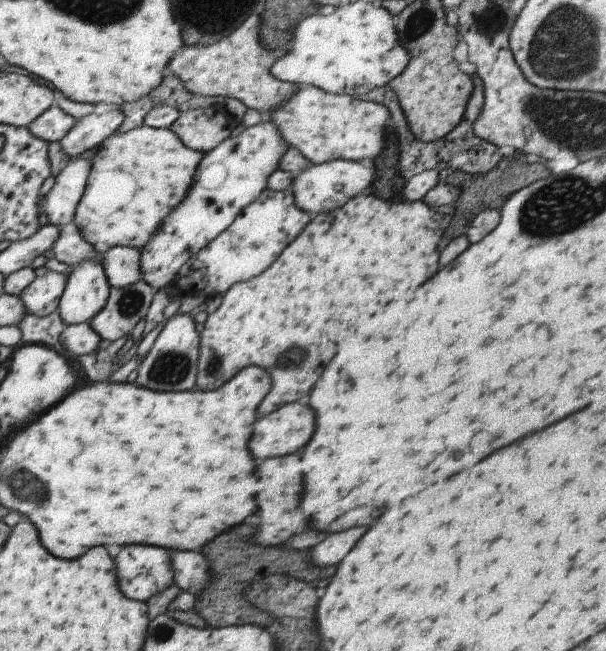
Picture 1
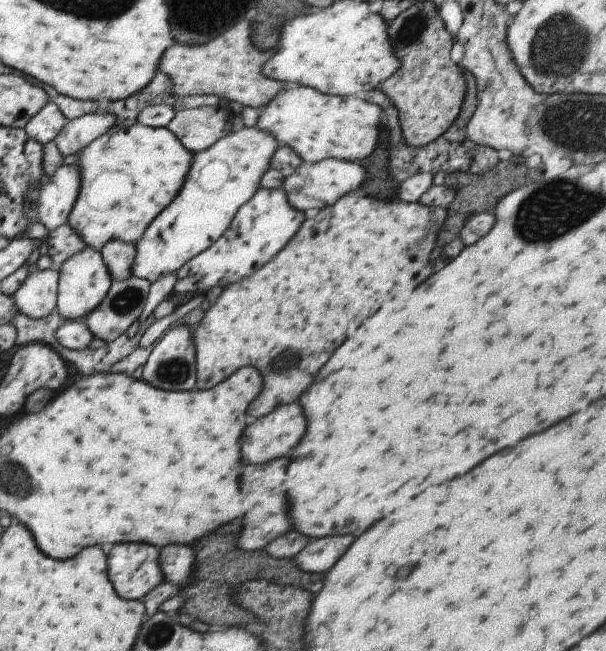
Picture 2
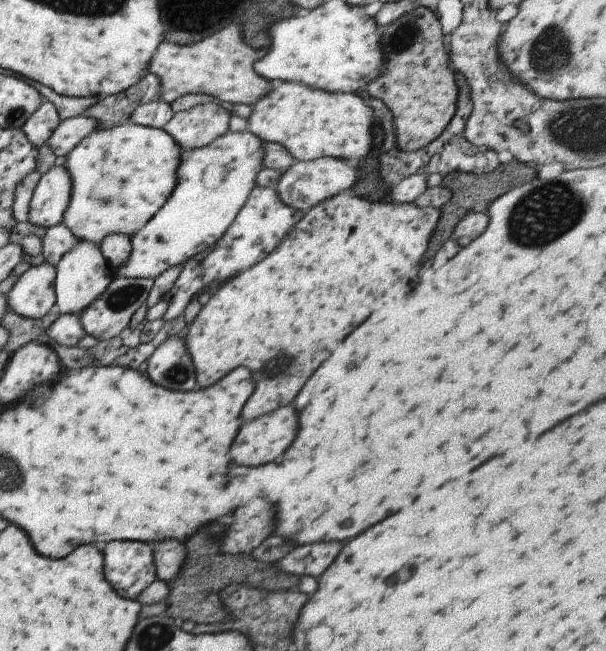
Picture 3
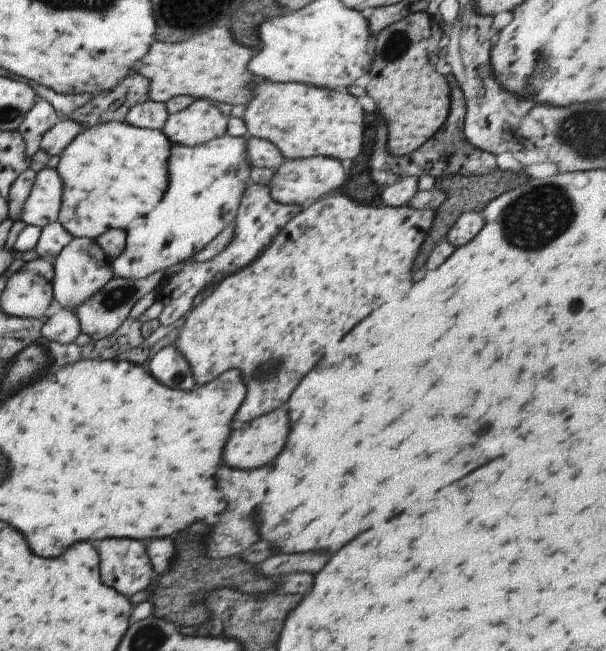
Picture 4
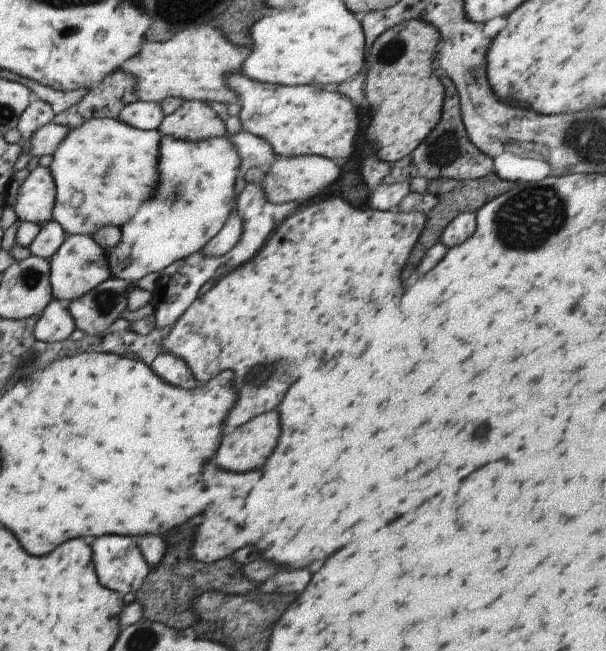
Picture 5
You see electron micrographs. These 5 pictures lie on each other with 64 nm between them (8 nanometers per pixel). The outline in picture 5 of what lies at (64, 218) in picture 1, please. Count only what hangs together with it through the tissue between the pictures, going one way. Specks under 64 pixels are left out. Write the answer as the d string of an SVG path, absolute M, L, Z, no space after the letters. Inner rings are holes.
M35 168L29 172L25 182L17 188L13 212L21 222L25 220L37 226L41 222L51 222L53 198L55 198L55 184L51 180L49 170Z

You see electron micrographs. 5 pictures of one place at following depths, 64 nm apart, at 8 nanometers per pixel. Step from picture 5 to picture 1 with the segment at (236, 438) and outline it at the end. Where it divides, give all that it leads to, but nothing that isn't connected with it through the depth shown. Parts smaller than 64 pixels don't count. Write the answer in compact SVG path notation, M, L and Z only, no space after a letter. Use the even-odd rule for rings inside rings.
M305 402L287 404L255 422L251 452L257 458L285 456L303 448L315 428L313 410Z

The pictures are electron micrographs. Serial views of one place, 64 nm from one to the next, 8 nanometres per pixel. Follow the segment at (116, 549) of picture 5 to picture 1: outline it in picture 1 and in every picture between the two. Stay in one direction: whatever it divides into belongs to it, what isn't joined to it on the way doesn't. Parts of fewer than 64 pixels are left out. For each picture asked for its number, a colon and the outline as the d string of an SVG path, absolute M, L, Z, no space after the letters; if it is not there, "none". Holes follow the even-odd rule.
1: M123 546L115 556L121 592L135 602L147 602L153 594L175 586L173 564L165 548Z
2: M115 544L107 556L107 574L119 596L143 600L143 596L163 582L157 564L159 548L149 544Z
3: M111 542L103 550L103 576L115 588L115 594L125 600L135 600L147 586L151 586L155 576L153 566L153 544L141 544L141 542Z
4: M101 540L99 548L97 548L97 556L99 556L99 576L101 580L117 594L121 594L123 598L131 598L137 592L143 592L145 586L153 580L153 570L151 570L151 562L145 554L145 546L141 540Z

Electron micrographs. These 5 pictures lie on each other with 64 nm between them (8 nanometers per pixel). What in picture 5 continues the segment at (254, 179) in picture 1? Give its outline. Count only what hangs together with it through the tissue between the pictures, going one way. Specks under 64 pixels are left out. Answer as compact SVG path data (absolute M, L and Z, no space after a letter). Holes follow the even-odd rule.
M159 134L155 196L119 226L119 244L107 252L111 276L139 282L143 276L159 274L167 266L197 254L223 228L235 210L241 186L241 160L233 142L223 138L179 140Z

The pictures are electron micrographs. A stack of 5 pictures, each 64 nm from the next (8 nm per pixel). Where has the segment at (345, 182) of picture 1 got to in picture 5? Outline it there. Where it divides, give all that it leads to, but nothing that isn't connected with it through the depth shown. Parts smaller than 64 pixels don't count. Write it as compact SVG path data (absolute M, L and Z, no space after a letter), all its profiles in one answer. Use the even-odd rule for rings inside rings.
M277 156L277 160L271 164L271 168L267 170L267 176L259 180L259 184L263 186L265 198L271 204L287 204L287 202L297 202L301 206L313 202L317 192L321 192L325 186L333 184L339 176L339 166L329 160L329 158L321 158L321 156L299 156L299 158L283 158Z

